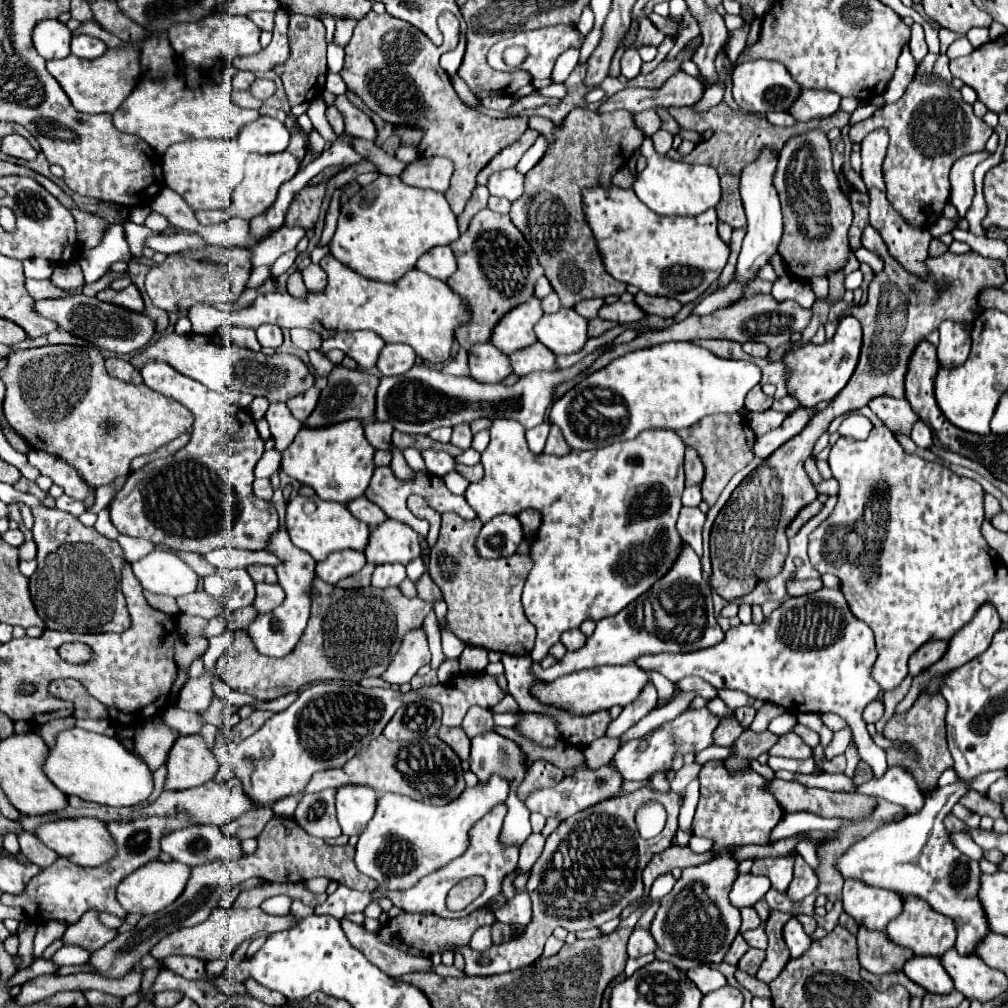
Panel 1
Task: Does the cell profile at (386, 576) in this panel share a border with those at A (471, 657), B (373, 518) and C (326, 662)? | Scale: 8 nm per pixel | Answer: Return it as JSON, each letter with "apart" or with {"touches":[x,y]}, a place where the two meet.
{"A":"apart","B":"apart","C":{"touches":[383,588]}}

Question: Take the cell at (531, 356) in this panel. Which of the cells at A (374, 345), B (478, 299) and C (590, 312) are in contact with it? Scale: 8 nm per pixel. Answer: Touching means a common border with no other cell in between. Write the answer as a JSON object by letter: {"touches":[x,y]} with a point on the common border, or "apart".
{"A":"apart","B":"apart","C":"apart"}

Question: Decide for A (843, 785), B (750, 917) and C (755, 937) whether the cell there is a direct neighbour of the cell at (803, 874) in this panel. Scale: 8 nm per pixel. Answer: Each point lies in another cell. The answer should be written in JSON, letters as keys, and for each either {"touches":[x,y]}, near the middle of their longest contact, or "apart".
{"A":"apart","B":"apart","C":"apart"}

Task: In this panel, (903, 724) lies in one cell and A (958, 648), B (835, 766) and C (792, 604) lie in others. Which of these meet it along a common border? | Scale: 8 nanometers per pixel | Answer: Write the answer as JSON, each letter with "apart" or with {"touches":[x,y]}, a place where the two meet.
{"A":{"touches":[911,706]},"B":"apart","C":{"touches":[886,757]}}

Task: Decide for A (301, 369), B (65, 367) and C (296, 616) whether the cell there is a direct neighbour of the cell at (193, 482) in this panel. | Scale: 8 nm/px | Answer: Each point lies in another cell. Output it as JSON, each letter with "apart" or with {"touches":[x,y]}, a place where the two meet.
{"A":{"touches":[176,370]},"B":{"touches":[181,405]},"C":{"touches":[269,538]}}

